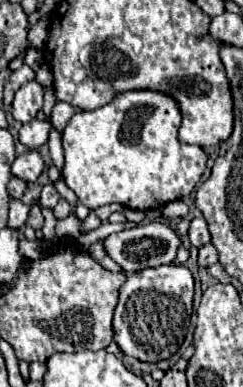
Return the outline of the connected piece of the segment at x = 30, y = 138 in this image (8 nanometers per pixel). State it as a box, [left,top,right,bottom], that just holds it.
[19,120,49,150]

